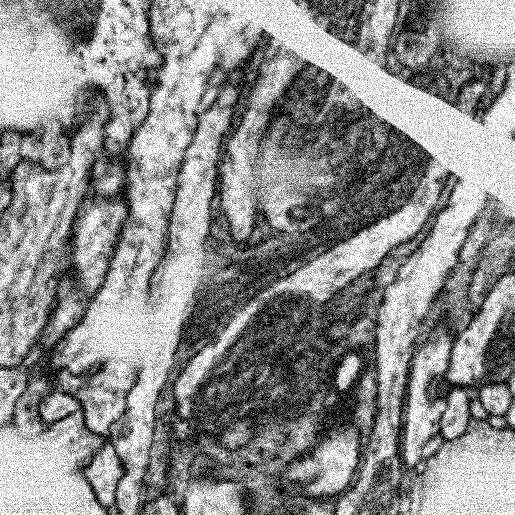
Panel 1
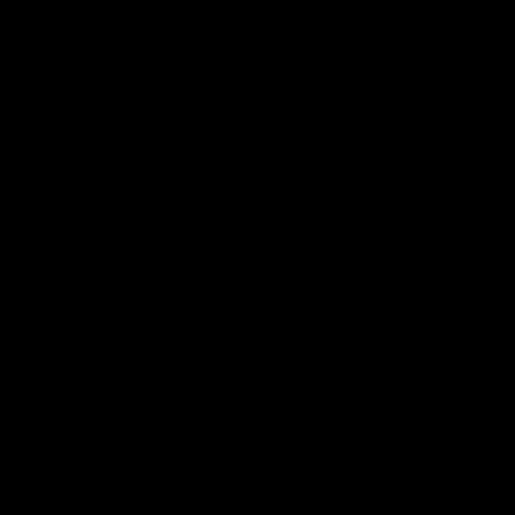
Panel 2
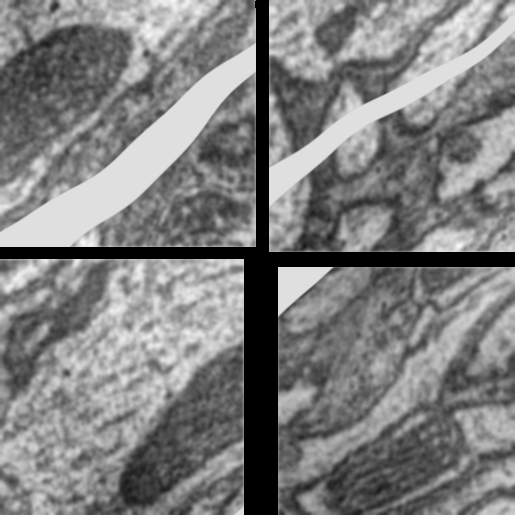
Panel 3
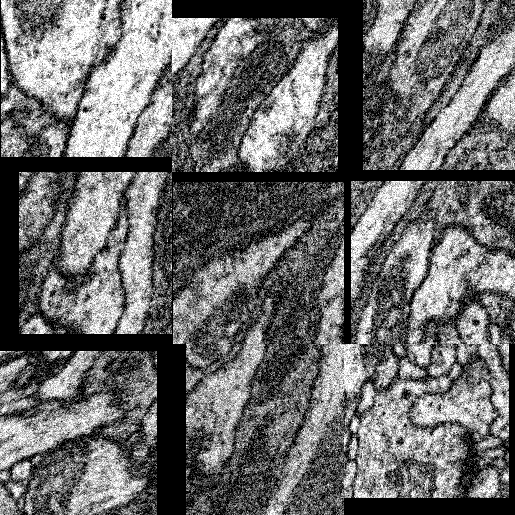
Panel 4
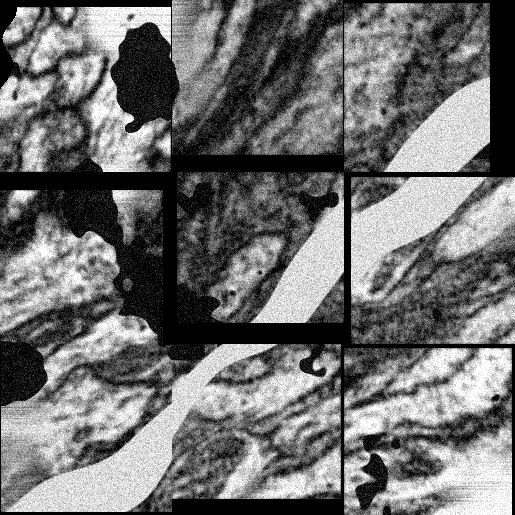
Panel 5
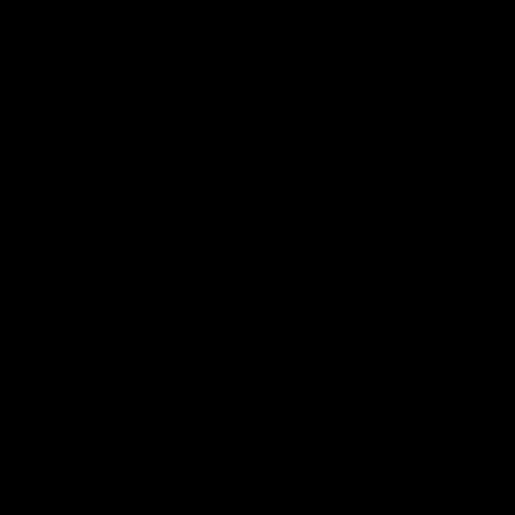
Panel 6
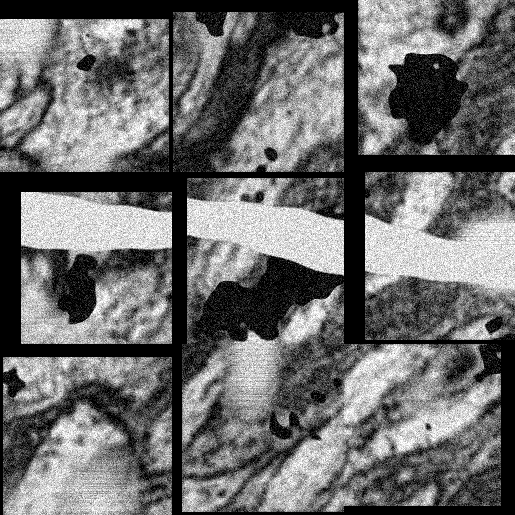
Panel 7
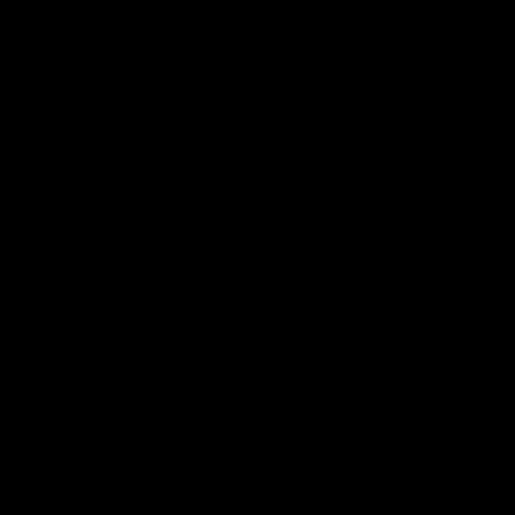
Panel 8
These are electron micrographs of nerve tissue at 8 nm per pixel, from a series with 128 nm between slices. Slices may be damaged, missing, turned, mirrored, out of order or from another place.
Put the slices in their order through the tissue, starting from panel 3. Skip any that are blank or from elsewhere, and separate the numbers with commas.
3, 7, 5, 1, 4

